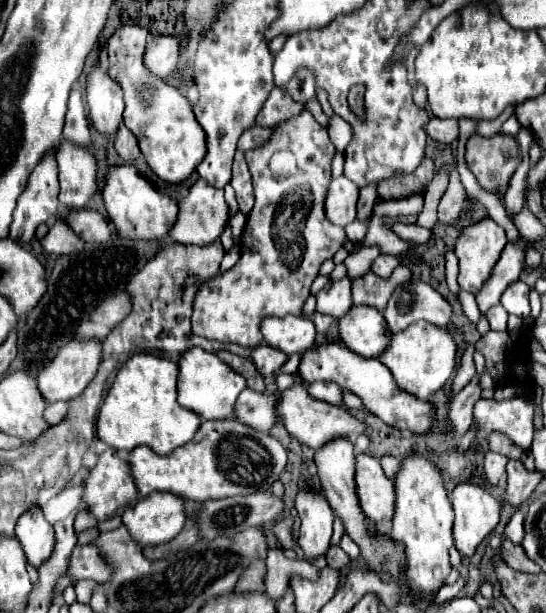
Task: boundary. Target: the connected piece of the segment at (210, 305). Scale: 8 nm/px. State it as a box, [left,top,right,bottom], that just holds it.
[192,111,346,347]

